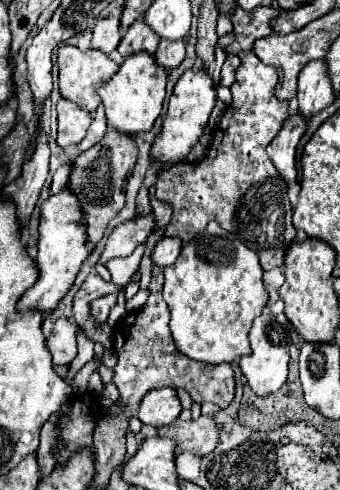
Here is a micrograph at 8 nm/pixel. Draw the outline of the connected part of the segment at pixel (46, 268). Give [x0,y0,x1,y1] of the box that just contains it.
[18,185,88,311]

